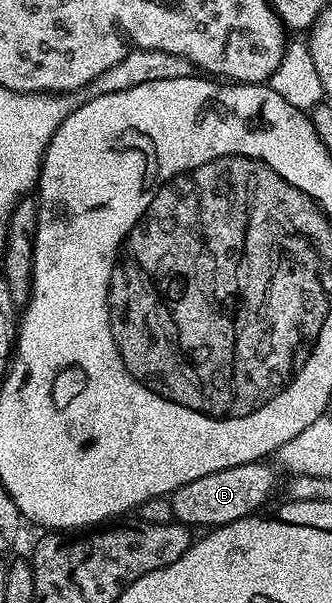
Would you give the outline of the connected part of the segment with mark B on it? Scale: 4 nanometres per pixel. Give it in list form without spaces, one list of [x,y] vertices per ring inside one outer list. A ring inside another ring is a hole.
[[[264,461],[238,465],[222,469],[218,473],[206,473],[206,477],[198,477],[198,481],[182,485],[170,496],[174,505],[175,522],[183,523],[189,529],[211,529],[226,525],[230,521],[238,521],[247,515],[257,514],[263,508],[260,506],[271,497],[272,490],[276,487],[277,468],[267,467],[268,465]]]

